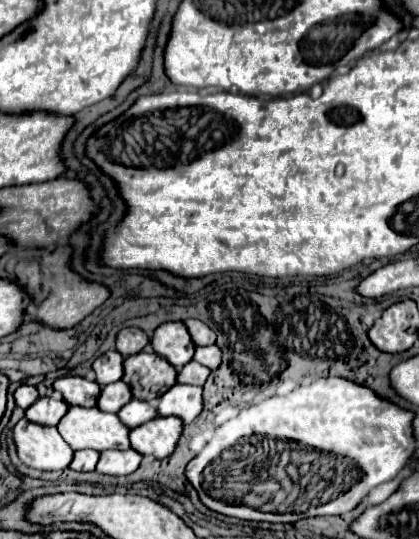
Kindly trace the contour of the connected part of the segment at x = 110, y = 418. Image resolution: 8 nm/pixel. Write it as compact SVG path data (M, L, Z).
M69 406L57 428L73 450L91 448L103 452L109 448L131 448L129 428L119 420L117 414L103 412L97 406Z

